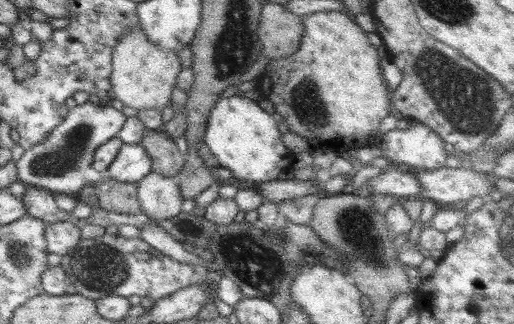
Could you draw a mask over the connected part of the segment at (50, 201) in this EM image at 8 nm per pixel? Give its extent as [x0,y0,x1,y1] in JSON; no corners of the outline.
[20,184,70,224]

